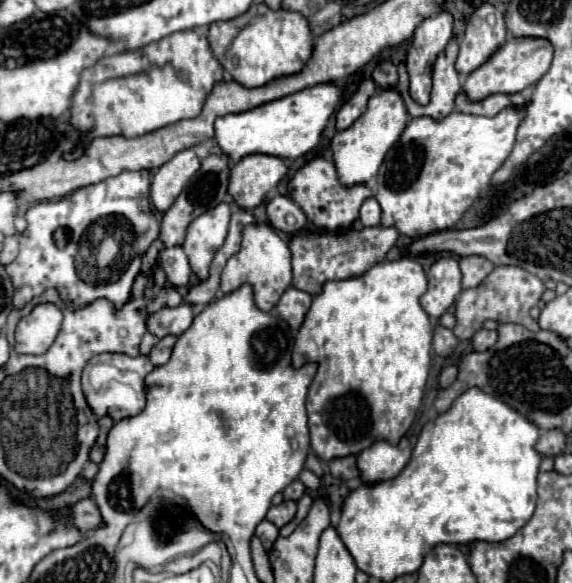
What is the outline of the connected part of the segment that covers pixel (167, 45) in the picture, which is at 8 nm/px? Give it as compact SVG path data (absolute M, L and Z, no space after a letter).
M197 31L171 33L161 41L149 43L147 47L103 57L99 59L99 63L83 71L79 89L73 95L69 121L83 133L85 141L91 141L93 137L115 137L115 135L141 137L159 127L199 115L199 107L203 107L203 95L207 95L207 91L211 91L211 87L221 79L223 67L215 59L203 33Z

